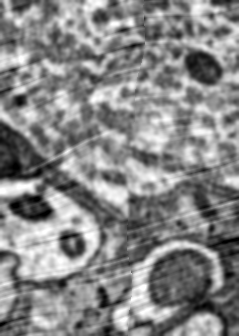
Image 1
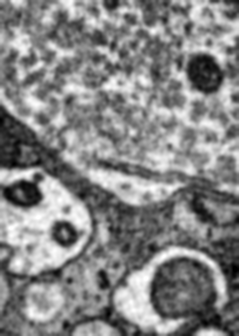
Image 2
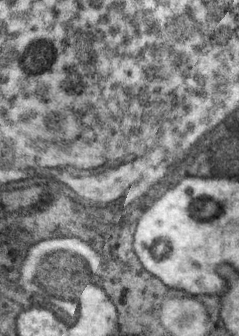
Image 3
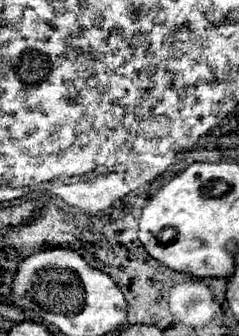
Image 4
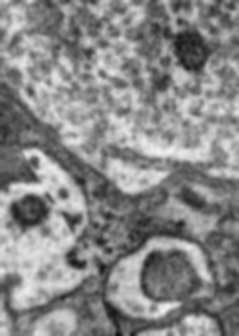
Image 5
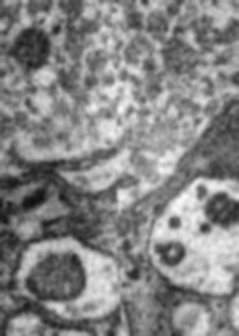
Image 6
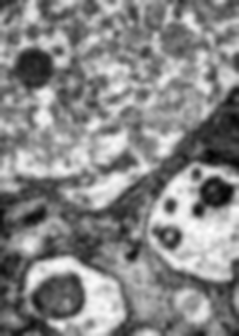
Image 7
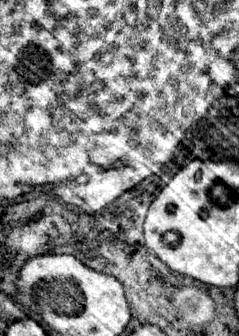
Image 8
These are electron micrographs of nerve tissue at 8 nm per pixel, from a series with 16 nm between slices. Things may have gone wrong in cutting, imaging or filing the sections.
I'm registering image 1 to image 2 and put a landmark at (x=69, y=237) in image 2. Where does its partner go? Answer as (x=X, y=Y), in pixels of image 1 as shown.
(x=77, y=249)

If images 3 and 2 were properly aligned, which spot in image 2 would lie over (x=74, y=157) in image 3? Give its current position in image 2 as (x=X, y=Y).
(x=172, y=164)

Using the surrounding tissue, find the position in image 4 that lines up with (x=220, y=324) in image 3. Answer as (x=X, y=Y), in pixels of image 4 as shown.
(x=225, y=307)

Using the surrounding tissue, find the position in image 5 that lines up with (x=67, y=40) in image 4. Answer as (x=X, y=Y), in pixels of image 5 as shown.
(x=164, y=18)

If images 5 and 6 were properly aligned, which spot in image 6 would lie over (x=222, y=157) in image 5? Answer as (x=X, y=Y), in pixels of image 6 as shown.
(x=8, y=155)

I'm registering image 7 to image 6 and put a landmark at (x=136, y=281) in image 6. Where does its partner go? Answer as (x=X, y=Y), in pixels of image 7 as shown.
(x=135, y=262)

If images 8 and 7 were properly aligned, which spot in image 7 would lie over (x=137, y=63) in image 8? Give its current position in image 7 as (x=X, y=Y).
(x=137, y=66)

